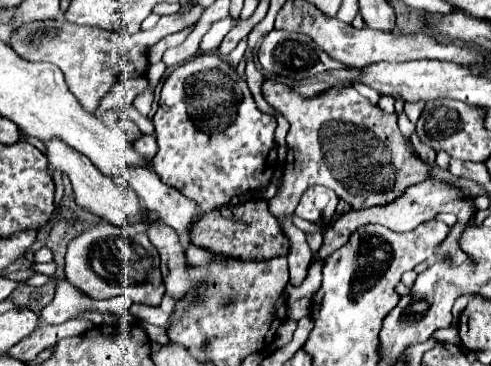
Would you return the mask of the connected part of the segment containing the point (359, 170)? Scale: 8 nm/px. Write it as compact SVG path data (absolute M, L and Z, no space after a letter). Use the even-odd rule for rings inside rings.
M264 79L262 95L268 105L280 111L290 123L282 185L278 187L278 193L268 201L268 209L280 221L280 229L288 237L290 249L286 259L290 265L290 281L298 285L312 261L306 233L292 225L294 209L306 187L324 185L332 189L340 199L350 203L352 209L366 209L390 203L406 187L424 181L430 167L406 149L404 137L396 123L396 115L384 113L378 105L372 105L350 85L330 87L316 97L302 97L292 85L280 83L276 79Z

